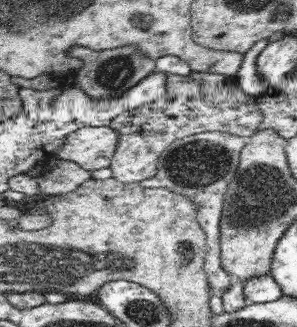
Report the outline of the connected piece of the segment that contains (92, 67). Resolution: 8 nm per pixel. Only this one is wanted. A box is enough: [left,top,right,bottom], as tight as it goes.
[66,46,155,98]

